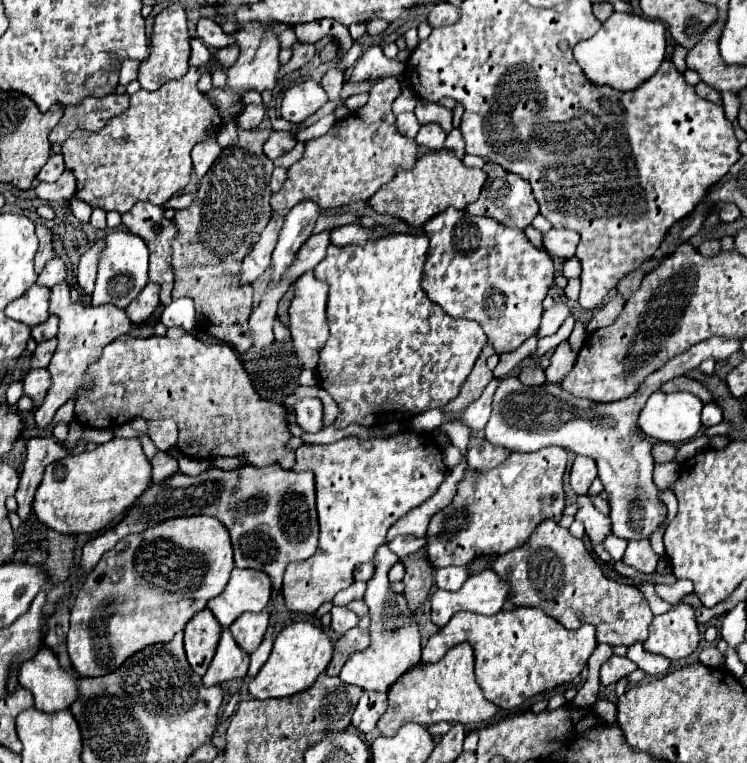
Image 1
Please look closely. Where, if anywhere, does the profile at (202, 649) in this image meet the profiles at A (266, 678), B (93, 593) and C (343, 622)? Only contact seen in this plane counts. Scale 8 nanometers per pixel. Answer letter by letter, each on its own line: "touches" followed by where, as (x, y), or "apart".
A: apart
B: touches (191, 617)
C: apart

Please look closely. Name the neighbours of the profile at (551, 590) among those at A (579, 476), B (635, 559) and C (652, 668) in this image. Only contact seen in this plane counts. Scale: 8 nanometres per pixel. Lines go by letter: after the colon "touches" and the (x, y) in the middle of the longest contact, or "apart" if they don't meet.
A: apart
B: apart
C: touches (635, 643)

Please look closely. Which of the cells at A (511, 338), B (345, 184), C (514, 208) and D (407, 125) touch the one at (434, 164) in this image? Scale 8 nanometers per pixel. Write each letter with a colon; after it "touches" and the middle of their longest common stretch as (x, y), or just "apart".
A: touches (442, 212)
B: touches (391, 179)
C: touches (480, 190)
D: apart

